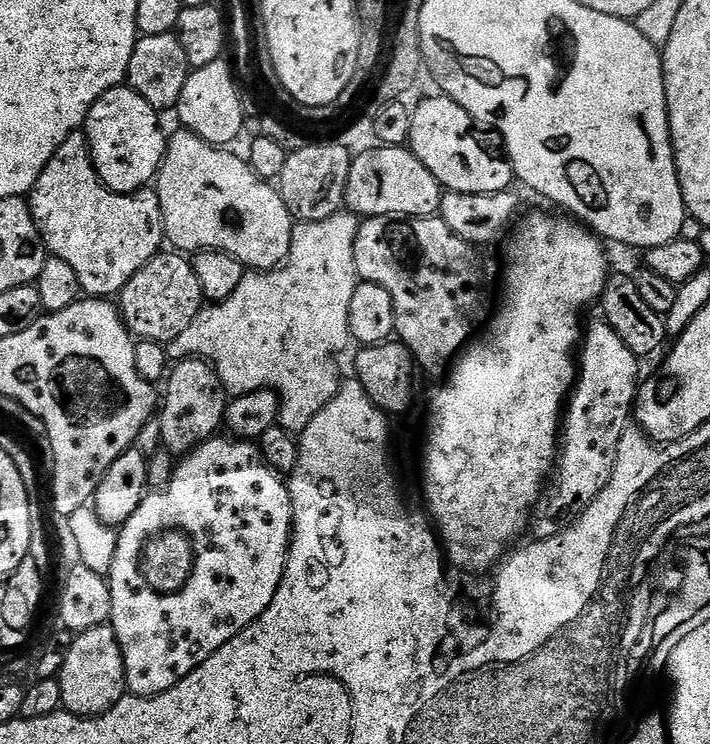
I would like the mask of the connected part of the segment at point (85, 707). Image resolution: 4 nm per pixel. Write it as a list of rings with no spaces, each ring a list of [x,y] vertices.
[[[106,623],[94,626],[94,630],[77,632],[71,639],[72,644],[70,640],[58,673],[63,711],[72,712],[75,716],[101,716],[126,695],[128,686],[128,673],[124,671],[124,659],[119,642],[116,641],[116,631],[112,629],[111,623]]]

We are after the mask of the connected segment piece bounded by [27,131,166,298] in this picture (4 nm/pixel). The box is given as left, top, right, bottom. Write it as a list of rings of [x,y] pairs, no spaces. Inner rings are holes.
[[[83,131],[72,132],[62,146],[46,162],[46,170],[38,178],[38,182],[32,187],[27,197],[28,205],[32,211],[32,217],[36,223],[36,229],[40,237],[44,239],[44,247],[49,253],[62,262],[68,263],[73,268],[74,274],[78,274],[80,291],[88,298],[116,298],[120,291],[150,262],[155,256],[160,255],[166,244],[164,235],[164,219],[162,218],[162,206],[155,191],[141,190],[138,192],[111,192],[105,188],[96,173],[96,167],[92,165],[92,157],[88,150],[88,137]]]

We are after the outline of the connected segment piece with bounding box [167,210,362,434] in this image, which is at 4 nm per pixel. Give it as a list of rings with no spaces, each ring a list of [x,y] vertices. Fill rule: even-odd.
[[[347,210],[335,212],[330,218],[322,218],[318,222],[306,220],[297,223],[293,227],[290,250],[283,264],[278,268],[245,271],[242,282],[238,285],[238,290],[234,290],[234,294],[230,294],[230,298],[226,298],[221,304],[213,304],[201,308],[200,313],[194,318],[194,322],[190,322],[190,326],[186,326],[186,330],[182,330],[182,334],[178,334],[178,338],[174,338],[171,344],[167,345],[169,357],[173,361],[185,358],[199,358],[204,360],[218,374],[218,378],[224,384],[224,391],[232,396],[250,394],[254,390],[262,390],[263,388],[272,389],[280,397],[279,427],[293,434],[304,432],[306,426],[310,426],[310,422],[314,422],[318,410],[322,410],[326,406],[326,402],[330,402],[330,398],[334,398],[334,394],[339,392],[342,387],[340,368],[336,365],[336,355],[347,344],[350,344],[350,337],[348,335],[350,298],[354,298],[354,290],[358,283],[356,267],[354,266],[354,242],[356,241],[356,235],[358,234],[361,223],[361,217],[357,216],[355,212]]]

